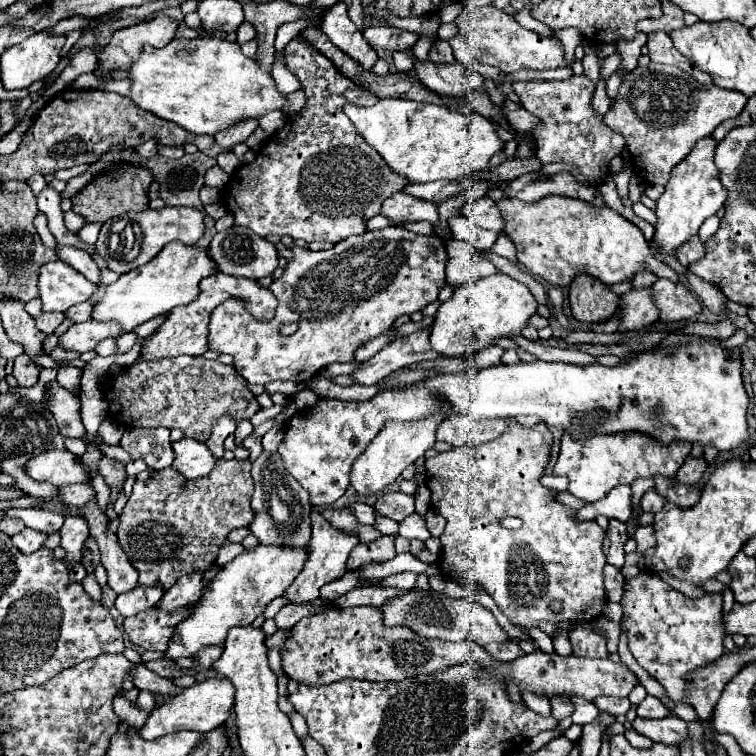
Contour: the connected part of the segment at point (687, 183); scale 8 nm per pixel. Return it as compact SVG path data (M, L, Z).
M711 136L699 140L693 152L671 170L671 180L667 182L665 192L657 200L657 208L655 208L657 226L653 240L657 250L665 256L675 256L677 248L689 242L697 234L699 226L725 204L727 190L721 186L717 176L717 166L713 164L715 146L717 144L715 140L711 140Z

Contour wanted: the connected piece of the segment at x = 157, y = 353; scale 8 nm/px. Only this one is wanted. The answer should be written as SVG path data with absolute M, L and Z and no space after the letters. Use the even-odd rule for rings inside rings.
M215 272L215 276L207 276L201 280L199 284L199 296L195 298L195 302L185 304L183 308L175 308L175 312L171 312L165 320L165 324L153 332L151 336L147 336L141 342L141 354L137 358L139 360L163 360L163 358L175 358L181 354L189 354L189 356L201 356L207 350L207 334L209 334L209 316L215 310L215 306L219 306L223 300L227 300L229 296L239 296L241 300L245 300L247 310L261 322L271 320L275 314L275 306L277 300L275 296L267 290L267 288L259 288L255 280L249 278L239 278L239 276L229 276L229 274L221 274Z

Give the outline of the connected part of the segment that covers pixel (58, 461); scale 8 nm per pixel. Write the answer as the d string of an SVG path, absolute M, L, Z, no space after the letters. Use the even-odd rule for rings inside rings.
M47 450L29 460L25 472L31 478L51 482L57 488L89 480L89 474L81 466L79 458L69 450Z

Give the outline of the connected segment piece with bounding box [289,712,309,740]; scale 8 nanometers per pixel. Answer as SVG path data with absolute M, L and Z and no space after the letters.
M293 712L289 718L291 718L291 722L293 722L295 734L297 734L297 736L303 740L303 738L309 734L309 732L307 732L307 724L305 724L305 718L303 718L301 714L297 714L297 712Z

